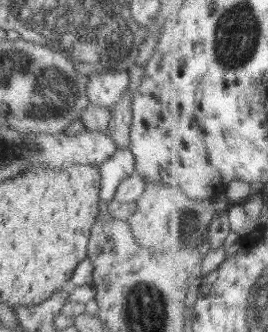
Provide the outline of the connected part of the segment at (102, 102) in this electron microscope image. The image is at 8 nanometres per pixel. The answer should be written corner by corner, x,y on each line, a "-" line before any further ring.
127,70
98,72
89,76
86,84
87,98
92,106
103,106
111,109
118,104
129,86

